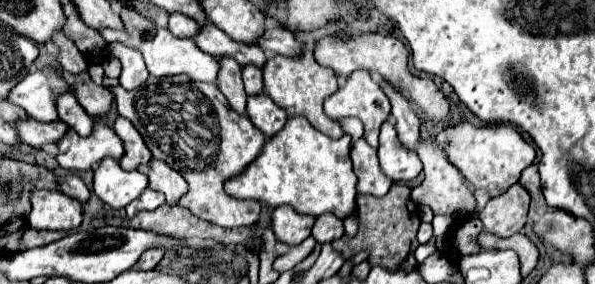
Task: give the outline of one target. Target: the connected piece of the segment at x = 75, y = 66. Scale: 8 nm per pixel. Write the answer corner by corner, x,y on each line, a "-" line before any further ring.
61,31
55,33
53,43
61,47
59,63
61,63
63,71
73,73
73,75
87,71
87,61
85,61
85,57
83,57
83,53
79,53
79,49
73,45
73,41
69,41

